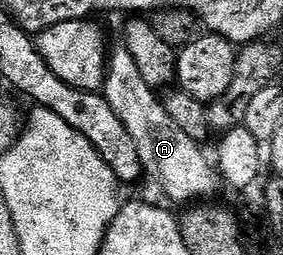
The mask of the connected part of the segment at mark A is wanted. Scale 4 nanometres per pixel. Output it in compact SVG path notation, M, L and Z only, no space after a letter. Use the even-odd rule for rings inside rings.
M122 44L112 45L107 60L107 76L103 79L101 91L109 100L109 108L121 116L121 124L125 124L129 136L133 136L133 144L137 144L137 156L141 156L141 164L148 175L159 181L159 186L175 202L195 204L207 200L218 186L221 179L216 167L203 155L204 147L194 142L177 124L173 124L173 116L165 112L160 95L145 84L137 64L127 47Z

